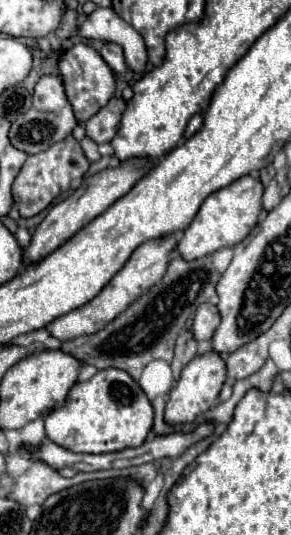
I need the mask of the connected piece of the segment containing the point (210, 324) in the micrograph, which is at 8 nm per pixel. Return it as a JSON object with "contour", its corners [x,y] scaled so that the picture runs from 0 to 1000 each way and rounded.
{"contour":[[[691,568],[691,576],[677,576],[677,583],[670,583],[663,609],[656,609],[663,632],[677,639],[718,636],[753,602],[759,602],[759,591],[746,591],[746,576],[732,568]]]}

